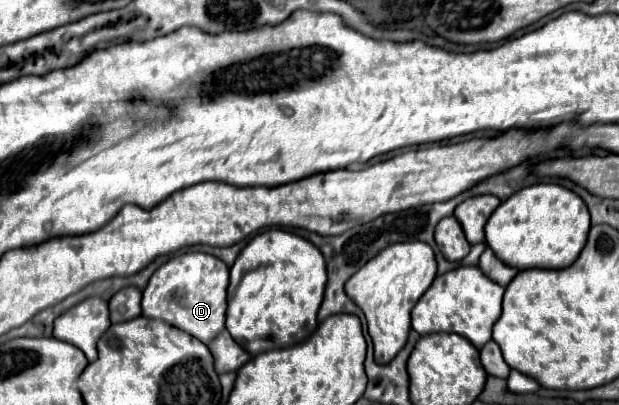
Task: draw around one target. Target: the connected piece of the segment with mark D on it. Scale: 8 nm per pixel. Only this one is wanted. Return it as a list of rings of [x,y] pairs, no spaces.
[[[202,252],[178,254],[152,274],[144,290],[142,314],[146,318],[158,318],[168,324],[174,324],[176,328],[186,330],[204,344],[210,344],[210,340],[214,340],[214,336],[218,336],[218,332],[224,330],[228,308],[228,280],[230,268],[222,260]]]

